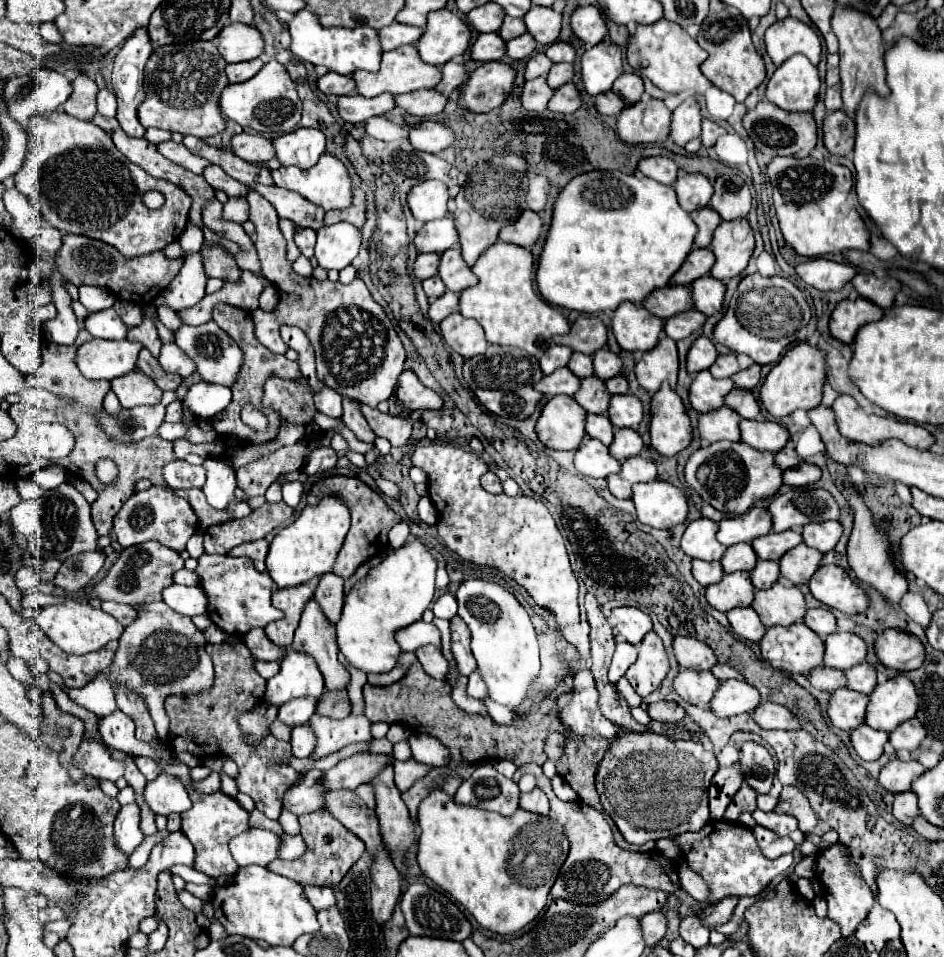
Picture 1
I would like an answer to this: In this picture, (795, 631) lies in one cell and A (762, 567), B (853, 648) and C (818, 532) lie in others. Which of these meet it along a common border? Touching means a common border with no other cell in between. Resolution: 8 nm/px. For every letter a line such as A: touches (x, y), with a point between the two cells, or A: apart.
A: apart
B: touches (823, 652)
C: apart

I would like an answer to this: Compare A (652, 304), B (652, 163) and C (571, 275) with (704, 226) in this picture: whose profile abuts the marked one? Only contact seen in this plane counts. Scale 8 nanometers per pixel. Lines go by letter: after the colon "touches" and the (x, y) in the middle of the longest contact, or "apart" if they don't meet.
A: apart
B: apart
C: touches (696, 228)

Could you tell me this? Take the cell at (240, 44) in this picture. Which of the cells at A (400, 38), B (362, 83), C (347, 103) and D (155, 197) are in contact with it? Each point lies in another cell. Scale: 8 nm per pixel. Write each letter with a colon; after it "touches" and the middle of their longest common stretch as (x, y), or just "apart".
A: apart
B: apart
C: apart
D: apart

